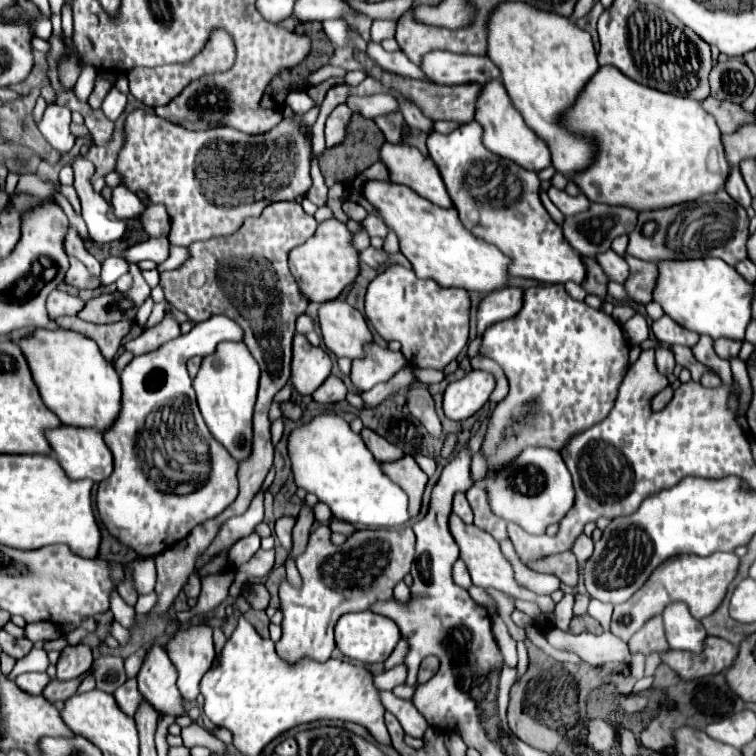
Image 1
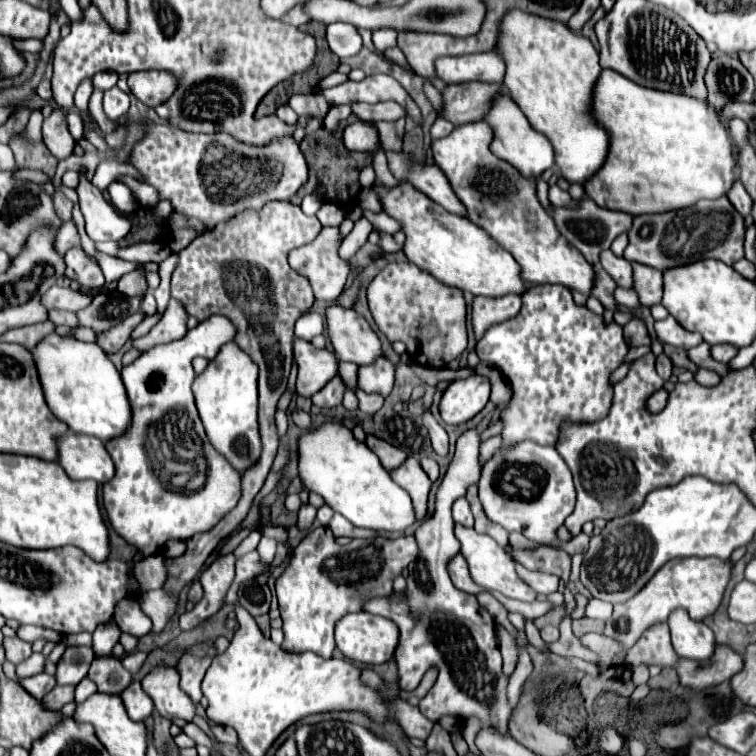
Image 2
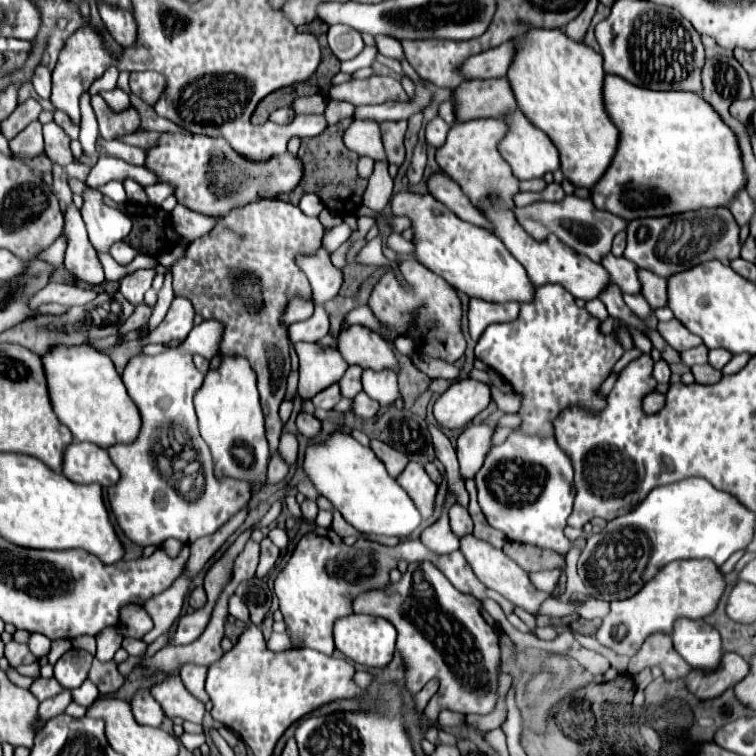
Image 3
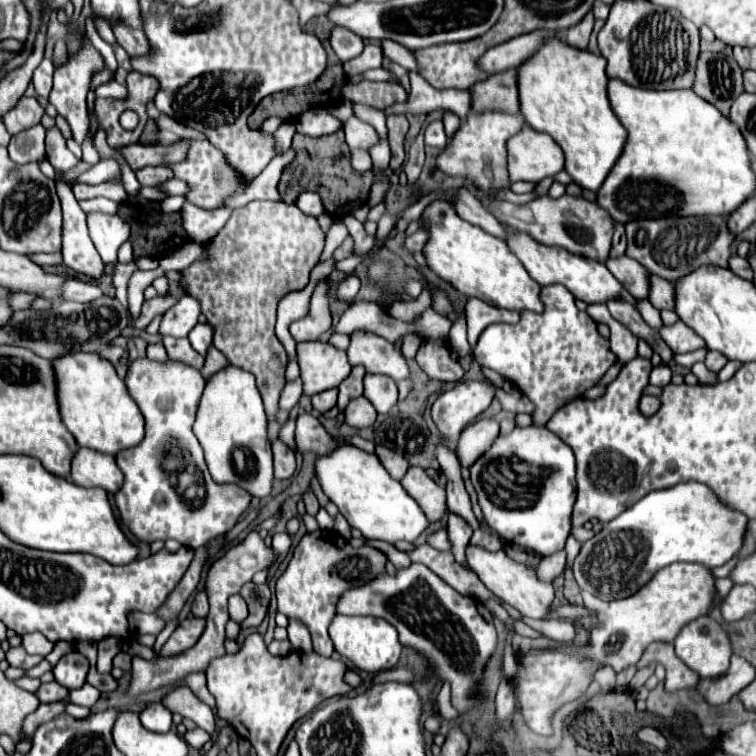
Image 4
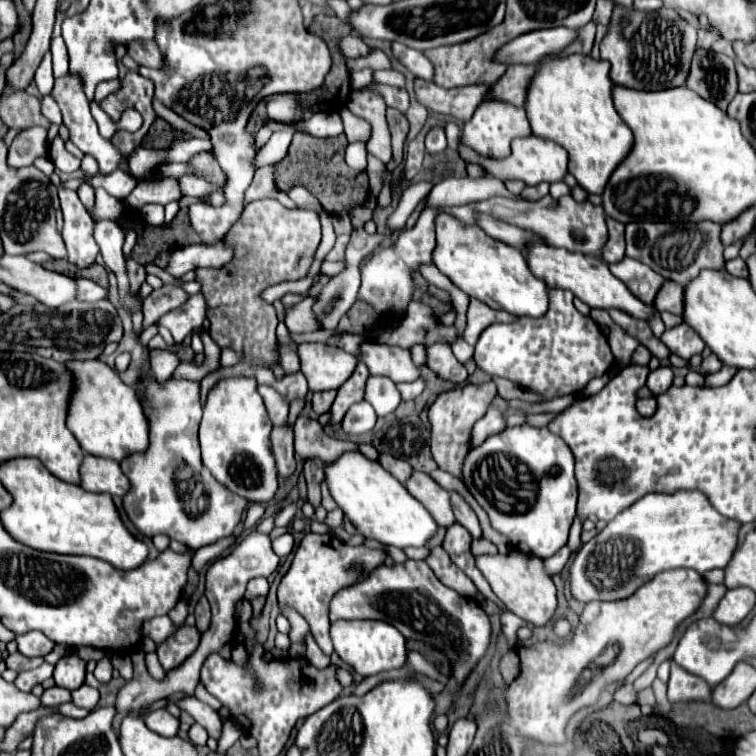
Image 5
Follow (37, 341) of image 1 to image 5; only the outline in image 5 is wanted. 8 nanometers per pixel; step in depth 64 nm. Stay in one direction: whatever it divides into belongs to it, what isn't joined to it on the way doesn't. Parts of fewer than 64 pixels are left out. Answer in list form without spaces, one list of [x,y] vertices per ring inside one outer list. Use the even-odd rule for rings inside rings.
[[[72,360],[66,362],[66,368],[74,378],[66,426],[72,430],[84,452],[120,462],[124,456],[148,448],[146,416],[142,404],[136,392],[126,386],[104,360]]]

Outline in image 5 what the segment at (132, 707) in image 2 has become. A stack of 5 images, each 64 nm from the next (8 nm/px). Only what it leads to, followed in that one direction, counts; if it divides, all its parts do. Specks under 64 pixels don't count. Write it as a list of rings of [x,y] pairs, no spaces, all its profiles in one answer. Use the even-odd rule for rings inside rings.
[[[158,708],[158,710],[148,712],[144,722],[152,732],[156,732],[160,736],[176,736],[178,726],[180,726],[180,722],[166,708]]]

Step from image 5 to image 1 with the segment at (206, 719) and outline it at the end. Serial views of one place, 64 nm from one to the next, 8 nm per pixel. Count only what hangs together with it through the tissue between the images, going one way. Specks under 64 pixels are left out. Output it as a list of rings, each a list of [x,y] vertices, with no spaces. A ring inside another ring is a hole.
[[[152,646],[136,674],[140,694],[164,714],[184,714],[182,696],[176,688],[176,668],[162,646]]]

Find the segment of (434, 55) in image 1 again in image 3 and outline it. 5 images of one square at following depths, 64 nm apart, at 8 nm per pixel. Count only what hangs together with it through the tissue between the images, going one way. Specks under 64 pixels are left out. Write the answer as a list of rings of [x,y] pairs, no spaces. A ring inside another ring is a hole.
[[[504,42],[496,48],[490,48],[486,52],[480,52],[476,56],[470,56],[460,64],[460,74],[468,80],[488,80],[488,78],[500,78],[506,76],[506,70],[512,62],[512,56],[516,52],[516,42]]]

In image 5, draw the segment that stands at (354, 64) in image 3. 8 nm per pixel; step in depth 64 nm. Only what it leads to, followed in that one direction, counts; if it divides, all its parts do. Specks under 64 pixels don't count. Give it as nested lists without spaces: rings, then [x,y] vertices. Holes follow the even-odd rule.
[[[372,48],[366,56],[348,60],[346,64],[348,64],[348,72],[358,72],[358,70],[364,70],[364,68],[384,70],[384,68],[390,68],[390,58],[380,48]]]

